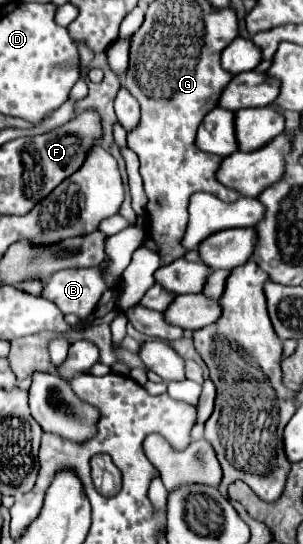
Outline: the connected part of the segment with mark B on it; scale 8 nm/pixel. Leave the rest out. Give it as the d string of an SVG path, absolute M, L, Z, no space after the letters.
M96 266L54 272L46 280L42 296L54 302L62 314L76 314L80 320L86 320L94 312L104 290L106 282L102 280L100 266Z

